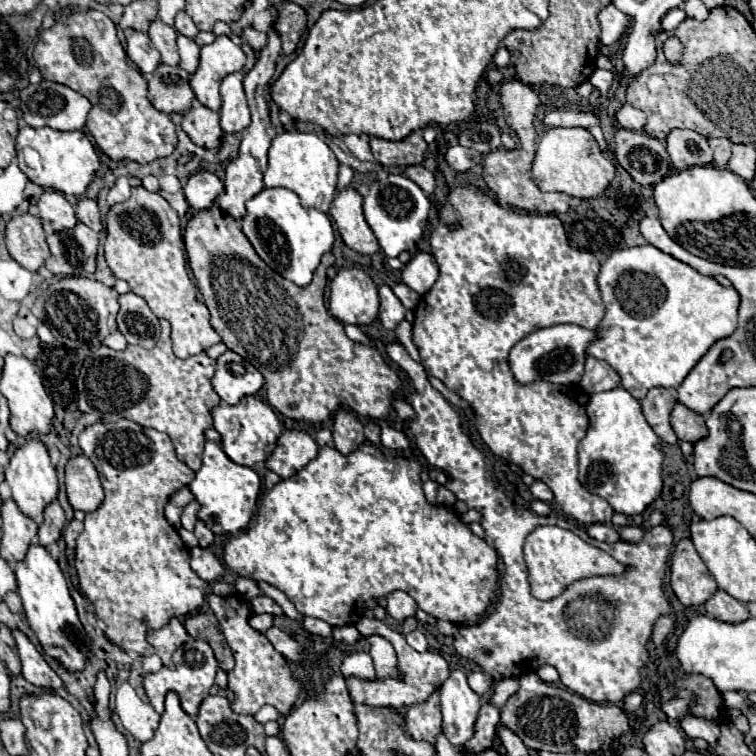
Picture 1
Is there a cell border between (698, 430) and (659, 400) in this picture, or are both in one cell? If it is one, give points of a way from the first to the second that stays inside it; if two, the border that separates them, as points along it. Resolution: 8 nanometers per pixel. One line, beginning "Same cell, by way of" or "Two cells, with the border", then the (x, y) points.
Two cells, with the border (675, 401), (674, 409), (671, 413), (671, 425), (674, 429), (674, 432), (677, 434), (679, 440)

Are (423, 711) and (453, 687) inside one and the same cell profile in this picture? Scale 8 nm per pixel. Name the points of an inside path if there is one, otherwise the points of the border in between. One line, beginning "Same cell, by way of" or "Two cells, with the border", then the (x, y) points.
Two cells, with the border (439, 688), (442, 715), (441, 733)

